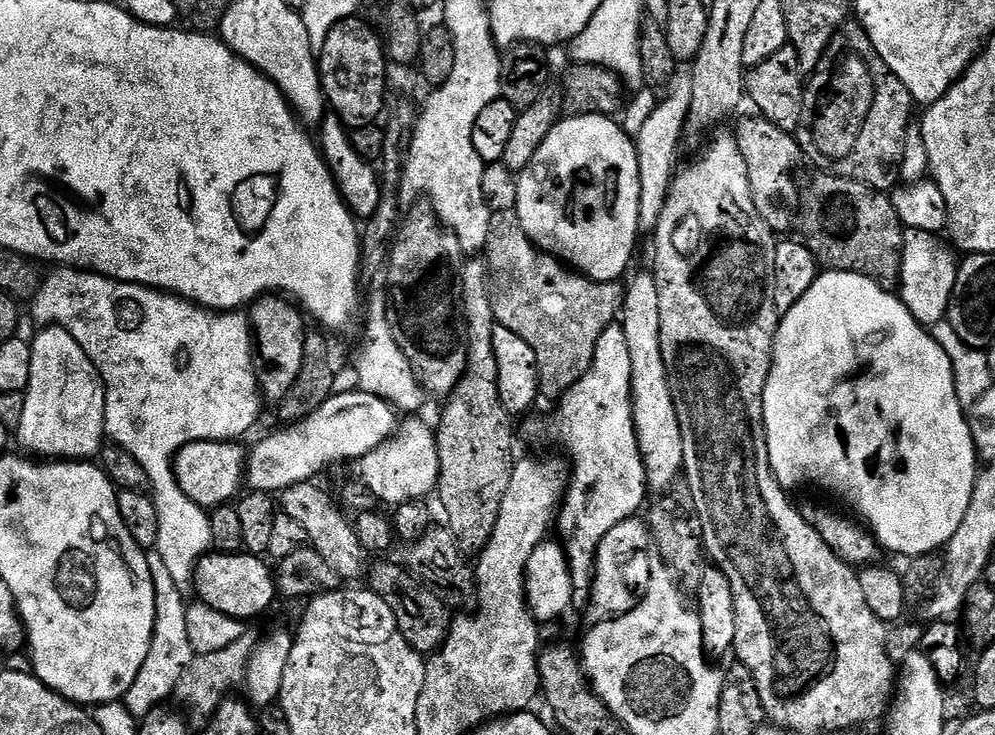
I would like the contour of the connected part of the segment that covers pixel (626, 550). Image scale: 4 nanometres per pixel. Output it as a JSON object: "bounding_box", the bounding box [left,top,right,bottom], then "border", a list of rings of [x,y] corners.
{"bounding_box":[590,518,650,618],"border":[[[633,518],[627,521],[626,526],[619,524],[602,538],[596,547],[596,566],[590,600],[596,605],[592,612],[596,618],[611,618],[623,615],[634,610],[638,601],[638,592],[632,589],[632,576],[628,571],[631,568],[643,569],[648,562],[648,549],[650,547],[650,528],[643,519]]]}

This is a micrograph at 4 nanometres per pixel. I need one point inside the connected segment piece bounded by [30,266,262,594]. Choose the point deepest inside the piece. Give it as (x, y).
(174, 373)

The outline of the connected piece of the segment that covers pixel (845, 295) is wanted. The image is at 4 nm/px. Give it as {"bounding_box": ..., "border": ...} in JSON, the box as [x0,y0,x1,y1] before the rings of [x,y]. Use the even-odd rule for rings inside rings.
{"bounding_box":[764,270,978,558],"border":[[[824,270],[817,275],[816,281],[810,286],[810,290],[806,290],[806,294],[802,294],[802,298],[798,298],[798,302],[794,302],[792,309],[783,313],[780,327],[776,329],[776,341],[772,347],[772,369],[764,387],[764,437],[766,438],[766,450],[768,451],[770,470],[781,488],[793,490],[792,488],[804,488],[807,484],[821,484],[822,487],[829,488],[834,495],[841,496],[865,520],[860,519],[866,525],[867,531],[874,537],[876,544],[883,551],[885,548],[888,552],[897,552],[898,555],[904,556],[903,558],[915,558],[917,556],[927,556],[935,553],[937,550],[943,549],[950,542],[951,538],[954,537],[955,530],[961,525],[966,516],[966,510],[970,507],[971,495],[974,494],[978,475],[978,467],[976,468],[976,464],[978,465],[978,455],[975,442],[971,436],[969,417],[966,415],[966,409],[958,400],[958,394],[955,393],[955,380],[950,358],[947,357],[942,346],[938,345],[934,340],[931,331],[912,317],[908,308],[900,300],[899,295],[895,291],[887,292],[884,288],[887,287],[883,283],[874,281],[868,276],[863,276],[857,272],[833,272],[831,270]]]}

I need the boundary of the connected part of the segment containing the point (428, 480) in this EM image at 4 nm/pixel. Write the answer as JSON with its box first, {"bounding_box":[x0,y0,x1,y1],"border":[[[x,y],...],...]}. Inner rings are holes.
{"bounding_box":[359,418,440,506],"border":[[[408,418],[399,425],[398,431],[388,443],[375,448],[359,461],[359,479],[384,504],[395,506],[411,500],[424,500],[437,491],[440,483],[440,459],[433,425],[420,418]],[[368,487],[368,488],[367,488]]]}

